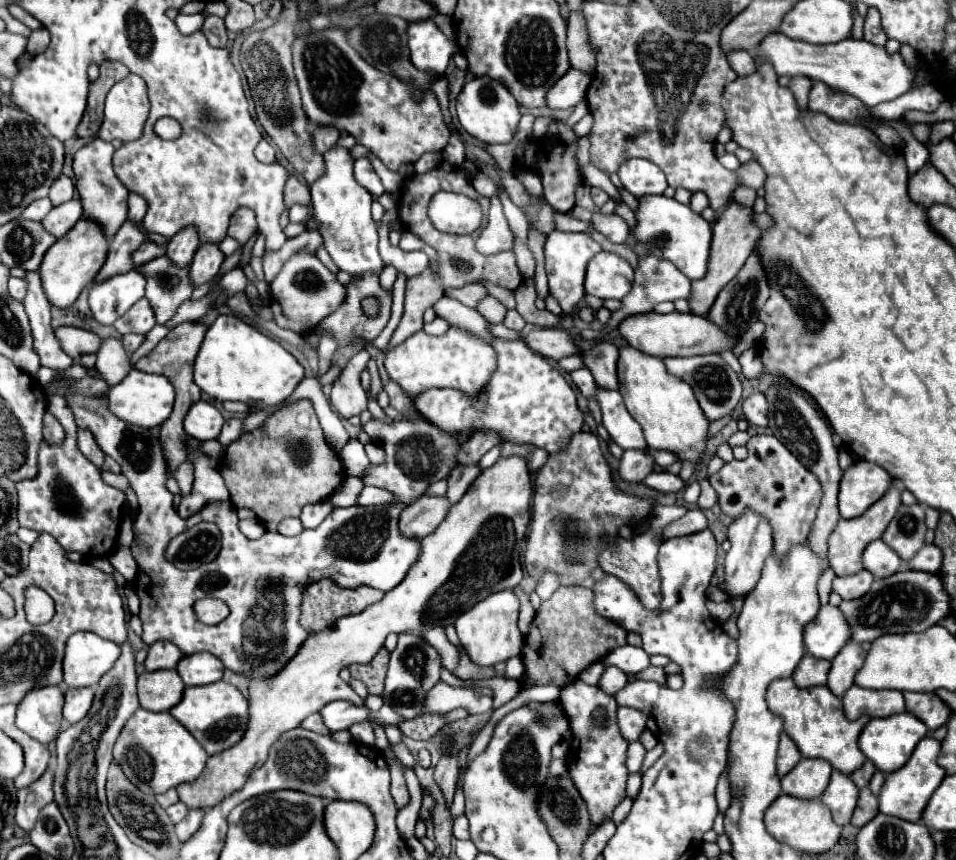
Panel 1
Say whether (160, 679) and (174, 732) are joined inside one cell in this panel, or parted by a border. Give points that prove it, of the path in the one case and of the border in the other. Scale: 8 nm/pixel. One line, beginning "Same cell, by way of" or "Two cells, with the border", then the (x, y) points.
Two cells, with the border (140, 707), (145, 708), (145, 710), (150, 710), (151, 712), (169, 711)

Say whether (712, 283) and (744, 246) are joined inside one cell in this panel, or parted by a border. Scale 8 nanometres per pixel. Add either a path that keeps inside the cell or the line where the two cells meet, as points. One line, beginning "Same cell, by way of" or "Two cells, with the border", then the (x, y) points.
Same cell, by way of (726, 262)

